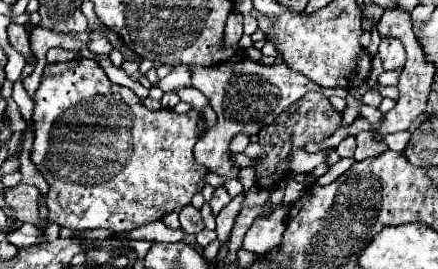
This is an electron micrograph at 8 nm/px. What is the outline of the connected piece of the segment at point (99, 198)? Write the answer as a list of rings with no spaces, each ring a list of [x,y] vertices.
[[[76,58],[76,60],[70,60],[70,62],[62,62],[62,64],[46,64],[44,68],[44,76],[42,76],[42,82],[40,82],[40,88],[36,90],[36,96],[34,96],[34,112],[32,112],[32,118],[34,118],[34,132],[36,132],[36,138],[34,138],[34,148],[32,148],[32,154],[30,154],[30,160],[32,164],[38,168],[38,172],[46,178],[48,186],[50,186],[50,192],[48,192],[48,198],[46,198],[46,204],[48,204],[48,220],[50,222],[56,222],[64,228],[70,228],[70,230],[92,230],[92,228],[106,228],[114,234],[120,234],[120,232],[128,232],[136,226],[142,226],[142,224],[148,224],[152,220],[160,220],[164,214],[172,212],[172,210],[180,210],[182,206],[190,204],[192,196],[196,192],[202,190],[204,182],[202,182],[202,176],[208,172],[204,170],[204,166],[198,166],[194,162],[194,156],[192,156],[192,148],[196,144],[196,122],[198,122],[198,114],[194,110],[186,112],[186,114],[176,114],[174,110],[148,110],[142,100],[126,86],[120,86],[120,84],[114,84],[108,80],[106,72],[100,68],[100,64],[96,60],[88,60],[88,58]]]

